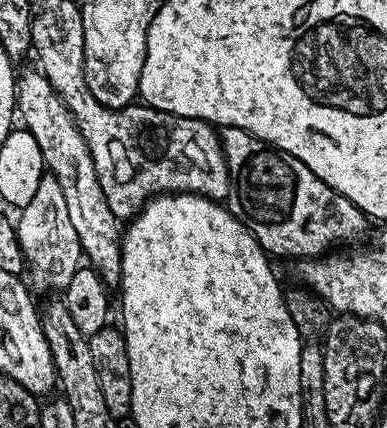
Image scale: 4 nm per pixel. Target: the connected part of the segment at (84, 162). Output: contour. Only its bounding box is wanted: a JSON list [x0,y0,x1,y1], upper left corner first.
[16,70,122,289]

